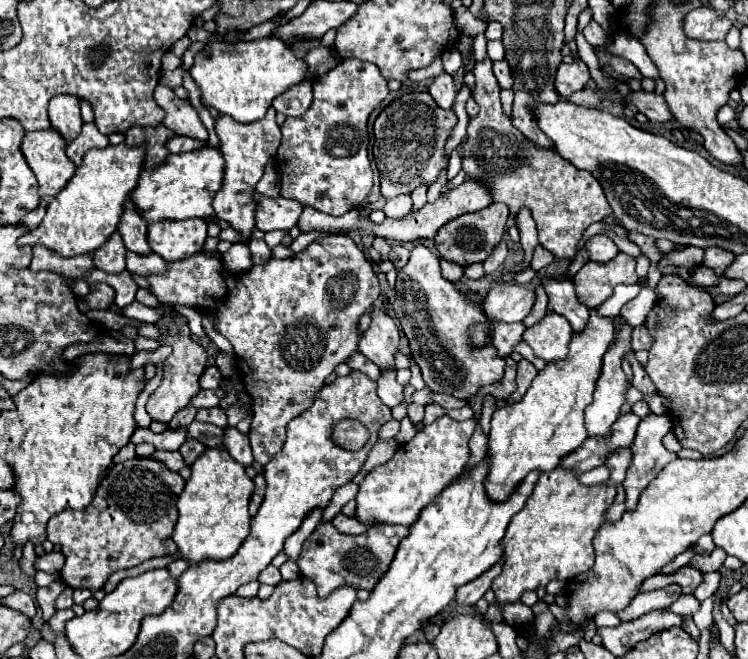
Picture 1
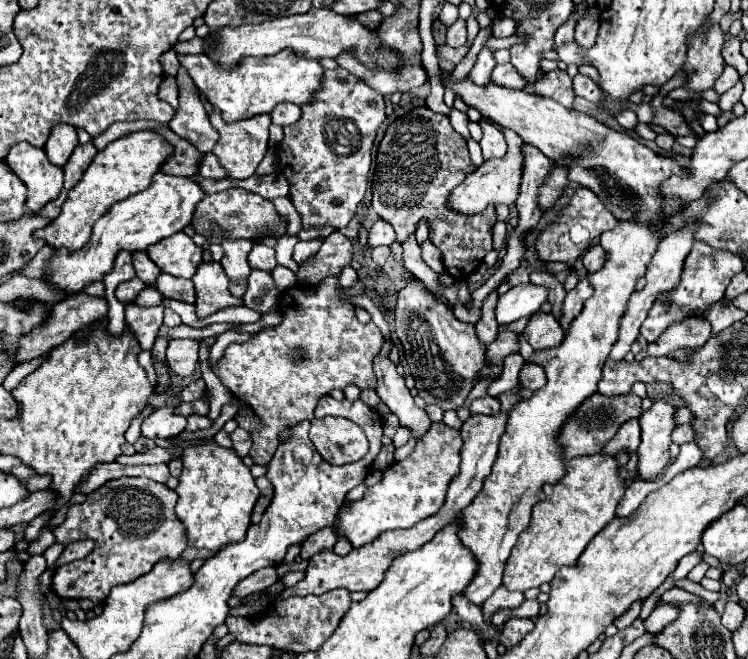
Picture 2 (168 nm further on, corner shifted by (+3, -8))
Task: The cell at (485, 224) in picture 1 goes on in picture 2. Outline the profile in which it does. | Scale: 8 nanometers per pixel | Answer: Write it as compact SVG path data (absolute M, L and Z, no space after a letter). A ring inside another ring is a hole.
M419 106L419 108L411 110L409 116L399 118L387 126L385 136L377 150L377 166L375 166L375 174L373 174L373 202L371 202L373 210L397 230L399 242L403 242L415 232L421 219L429 220L429 228L431 228L429 238L441 252L445 272L449 272L457 280L469 278L471 272L475 272L479 268L485 254L493 248L491 230L497 222L495 206L487 206L483 210L483 214L475 214L475 216L461 216L447 208L447 198L451 192L451 188L447 188L447 186L461 184L461 180L473 170L475 168L471 166L471 160L469 160L467 142L461 134L455 132L449 118L429 110L427 106Z

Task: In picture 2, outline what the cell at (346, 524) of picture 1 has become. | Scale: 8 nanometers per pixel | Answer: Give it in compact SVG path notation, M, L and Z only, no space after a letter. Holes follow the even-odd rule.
M321 528L321 532L315 532L313 536L309 536L309 540L303 542L299 556L311 558L319 550L333 550L335 542L337 542L337 530L335 528Z

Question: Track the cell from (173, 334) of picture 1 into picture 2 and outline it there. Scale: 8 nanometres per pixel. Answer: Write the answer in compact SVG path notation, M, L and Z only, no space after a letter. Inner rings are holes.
M171 394L167 398L167 404L163 408L155 408L141 424L141 434L147 438L169 438L177 436L185 430L187 418L181 414L175 414L175 406L181 404L179 394Z

